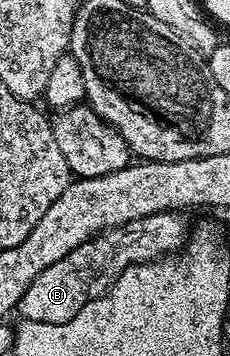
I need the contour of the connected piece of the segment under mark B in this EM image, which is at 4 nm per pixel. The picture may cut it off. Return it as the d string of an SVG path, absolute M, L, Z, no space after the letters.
M175 211L154 213L140 221L131 221L116 229L89 238L81 247L69 251L65 259L57 259L53 267L45 267L29 291L21 295L18 316L24 321L37 323L65 323L93 299L110 289L111 284L131 265L143 265L147 261L158 261L161 257L174 255L182 250L188 240L187 225Z

